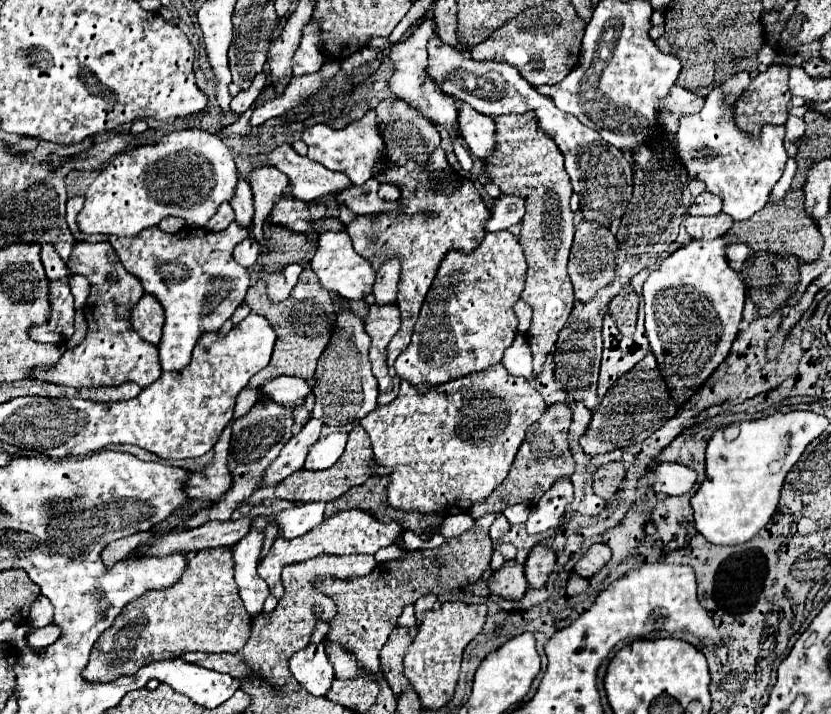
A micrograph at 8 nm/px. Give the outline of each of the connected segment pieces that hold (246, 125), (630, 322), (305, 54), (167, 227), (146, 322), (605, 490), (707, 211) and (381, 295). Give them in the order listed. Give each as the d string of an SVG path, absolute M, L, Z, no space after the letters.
M250 107L245 113L243 113L239 119L232 125L219 130L218 135L232 135L239 133L242 137L249 136L251 125L250 118L254 111L254 107Z
M626 285L624 291L613 299L608 307L608 314L612 315L622 335L632 335L638 317L638 293Z
M314 19L308 23L308 27L304 27L304 35L302 35L302 43L300 49L296 51L292 63L294 63L294 75L308 75L308 73L316 73L322 63L324 57L318 51L318 23L314 23Z
M166 217L166 219L162 219L162 221L158 223L158 227L160 227L162 231L168 231L168 233L176 233L176 231L180 231L184 225L186 225L186 221L180 219L180 217Z
M142 295L142 299L132 307L132 327L136 333L142 335L152 345L160 343L162 325L164 325L164 311L162 305L152 295Z
M620 461L600 465L592 475L592 491L598 497L610 501L616 495L620 483L624 481L624 473L626 473L626 469L624 469L624 465Z
M710 191L700 193L698 197L694 197L692 205L688 207L688 215L718 215L722 211L722 203L718 195L712 195Z
M390 259L384 267L380 267L380 271L376 273L376 281L374 281L374 297L376 297L378 305L396 303L398 279L400 279L400 261L398 259Z

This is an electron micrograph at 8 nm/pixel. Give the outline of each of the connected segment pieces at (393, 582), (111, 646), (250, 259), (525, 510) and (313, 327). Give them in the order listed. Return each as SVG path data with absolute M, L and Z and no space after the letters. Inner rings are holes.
M494 513L474 521L474 525L458 537L446 539L438 549L406 551L400 559L376 565L368 575L356 579L332 579L320 577L314 587L332 597L336 603L336 615L328 621L330 629L326 639L338 641L344 647L384 647L388 635L396 627L396 621L406 605L416 603L426 593L444 595L454 589L462 589L466 583L478 581L490 565L492 541L488 529L496 519Z
M230 547L202 549L190 557L188 571L182 575L180 583L164 591L150 591L150 593L146 591L140 599L128 603L120 611L114 623L94 643L90 661L86 669L82 671L82 679L86 679L88 683L110 683L122 675L134 675L140 667L148 663L176 659L186 651L238 653L250 637L250 623L252 623L252 617L246 613L244 603L238 595L238 585L234 581L232 549Z
M244 239L242 243L238 243L236 247L234 247L234 259L236 259L236 263L240 263L242 267L252 267L254 263L256 263L256 259L258 259L258 255L260 255L260 245L258 245L258 241L256 239Z
M513 505L507 507L502 513L508 519L510 525L518 525L518 523L526 523L530 515L531 508L526 505Z
M304 269L290 297L282 303L270 303L262 313L276 331L276 345L272 361L260 373L250 379L250 387L262 387L268 379L278 375L294 375L302 379L312 379L316 371L316 361L330 341L330 329L334 327L334 313L330 313L330 293L320 285L318 275L312 269Z

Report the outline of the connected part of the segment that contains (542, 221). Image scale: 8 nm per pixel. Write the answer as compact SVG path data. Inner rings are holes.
M534 115L496 117L494 123L496 145L484 161L484 171L490 181L500 187L502 193L518 195L526 201L526 215L522 219L518 243L522 245L528 263L528 277L522 299L534 309L532 325L526 333L526 339L534 357L534 377L538 377L542 373L546 355L558 339L558 331L564 327L576 303L566 271L568 253L574 237L574 213L570 211L572 185L564 171L564 157L554 147L552 139L548 139L540 131Z

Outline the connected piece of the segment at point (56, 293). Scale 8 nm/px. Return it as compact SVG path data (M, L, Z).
M50 281L50 317L44 325L28 329L28 337L38 343L66 343L74 333L74 297L66 281Z

